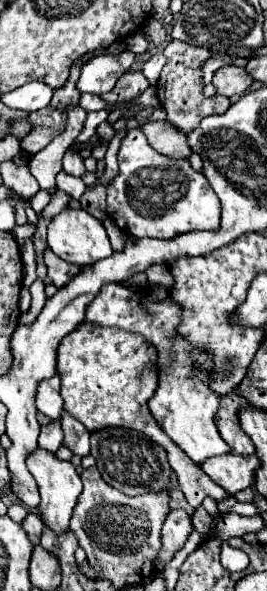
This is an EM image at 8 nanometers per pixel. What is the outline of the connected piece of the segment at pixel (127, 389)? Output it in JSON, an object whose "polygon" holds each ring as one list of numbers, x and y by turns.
{"polygon":[[89,322,79,324,69,336,65,336,57,352,57,374,61,378,65,412,79,420,87,432,97,432,97,428,125,426,147,434,167,450,169,462,179,478,179,486,185,492,185,500,193,508,199,508,205,496,223,502,227,498,227,492,221,486,213,484,213,480,199,466,195,466,183,454,183,450,177,448,173,440,169,440,169,436,165,436,165,430,161,430,147,408,147,400,157,388,155,358,155,346,151,342,145,342,143,336]]}

